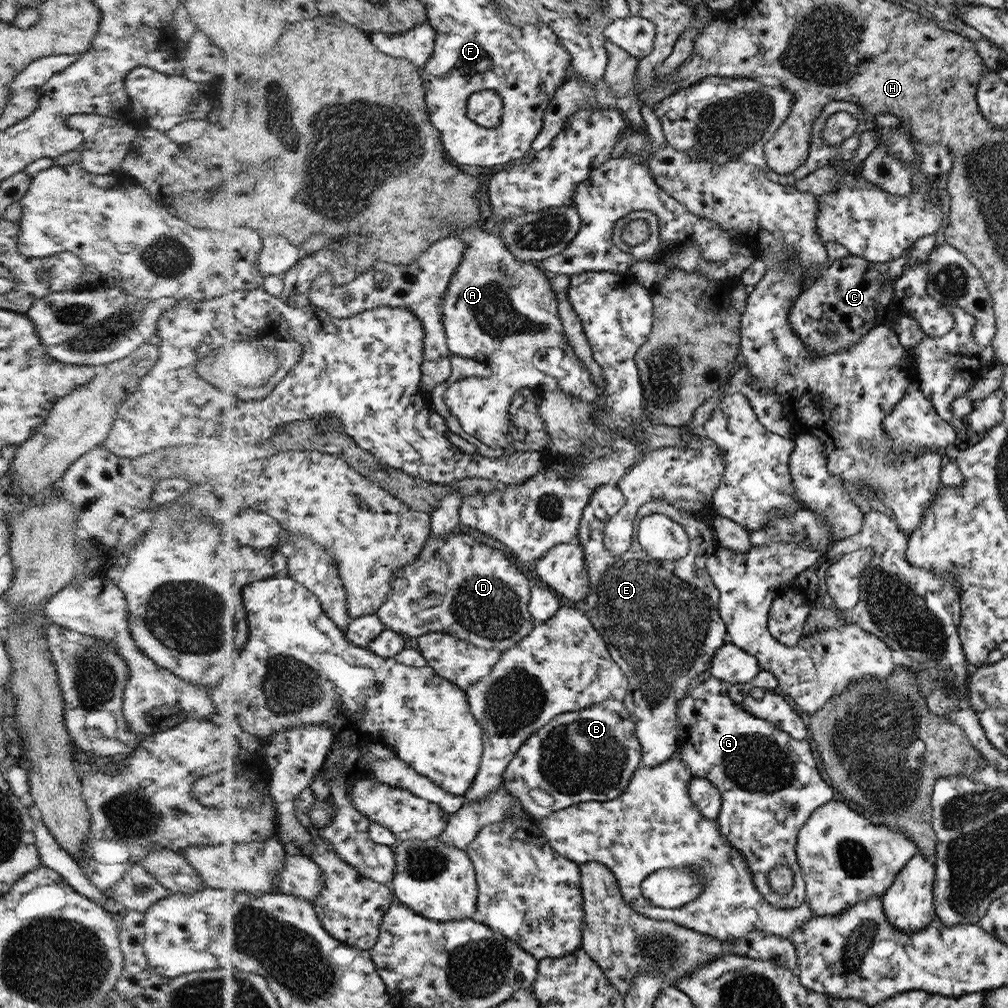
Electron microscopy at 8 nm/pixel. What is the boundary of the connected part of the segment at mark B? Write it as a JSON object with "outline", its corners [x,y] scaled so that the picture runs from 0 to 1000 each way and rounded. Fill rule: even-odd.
{"outline":[[[603,693],[584,700],[582,703],[558,707],[543,719],[532,724],[503,758],[502,766],[499,768],[499,781],[516,794],[524,807],[532,813],[538,813],[551,805],[563,803],[573,797],[601,796],[617,790],[631,763],[637,760],[637,750],[637,738],[633,733],[633,718],[629,710],[619,696],[613,693]],[[530,782],[544,786],[550,792],[550,798],[544,801],[534,799],[526,790],[526,784]]]}

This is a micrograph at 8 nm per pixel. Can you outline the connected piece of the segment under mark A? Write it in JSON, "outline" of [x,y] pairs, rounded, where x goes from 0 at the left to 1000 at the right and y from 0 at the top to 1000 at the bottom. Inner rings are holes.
{"outline":[[[468,224],[461,226],[459,229],[454,227],[453,229],[448,230],[451,234],[455,234],[458,238],[461,238],[464,241],[465,247],[462,247],[460,256],[452,269],[451,275],[448,277],[446,286],[444,286],[444,292],[440,295],[439,298],[439,311],[440,311],[440,319],[442,324],[442,331],[444,334],[444,341],[447,345],[447,348],[452,353],[459,353],[460,355],[470,356],[470,358],[477,361],[483,367],[482,371],[472,371],[467,375],[458,376],[446,383],[444,390],[442,390],[442,399],[445,405],[449,410],[455,415],[459,426],[462,430],[465,430],[469,434],[472,434],[476,438],[480,439],[486,444],[505,444],[508,440],[507,432],[504,431],[504,420],[505,420],[505,407],[506,402],[508,402],[508,394],[516,386],[521,384],[527,385],[532,389],[538,388],[558,388],[565,394],[573,394],[575,398],[579,398],[584,401],[588,401],[591,396],[593,396],[593,384],[590,382],[589,377],[587,376],[587,371],[582,367],[582,364],[579,364],[577,357],[570,351],[569,344],[563,338],[562,329],[559,327],[558,316],[555,314],[554,309],[554,294],[551,292],[550,286],[546,286],[546,278],[542,280],[542,274],[536,266],[524,262],[524,260],[517,259],[512,257],[508,248],[505,248],[504,244],[501,243],[501,240],[498,240],[496,236],[480,230],[480,225],[476,226],[475,224]],[[538,345],[558,345],[560,349],[560,354],[558,357],[554,357],[552,361],[542,361],[542,363],[554,363],[552,365],[552,371],[548,369],[548,365],[538,365],[538,371],[532,365],[532,359],[528,355],[532,353],[534,347]]]}

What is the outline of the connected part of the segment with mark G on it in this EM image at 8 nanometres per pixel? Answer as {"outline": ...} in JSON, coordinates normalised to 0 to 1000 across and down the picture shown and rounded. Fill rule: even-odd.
{"outline":[[[703,666],[693,669],[693,671],[687,677],[682,691],[678,692],[673,702],[673,709],[675,712],[675,719],[672,722],[673,728],[673,748],[674,751],[684,760],[688,770],[702,773],[715,788],[715,803],[710,812],[710,815],[713,817],[713,823],[718,828],[720,835],[726,840],[730,840],[730,843],[736,847],[738,855],[742,857],[742,863],[745,863],[746,871],[748,872],[749,880],[757,887],[757,890],[767,899],[776,900],[776,902],[792,901],[800,893],[800,881],[801,877],[798,876],[797,861],[793,857],[792,847],[792,825],[800,817],[805,808],[809,806],[813,800],[819,799],[820,796],[825,794],[825,781],[819,777],[819,775],[813,772],[813,766],[810,764],[810,754],[806,750],[806,742],[800,733],[790,734],[786,732],[781,725],[774,724],[773,721],[767,716],[762,716],[756,712],[748,712],[745,708],[742,708],[734,698],[730,698],[724,691],[724,679],[711,673],[708,673]],[[774,859],[780,859],[784,861],[784,864],[788,866],[788,879],[786,883],[782,884],[779,888],[775,888],[766,883],[765,877],[762,875],[762,868],[766,867],[768,863]]]}

